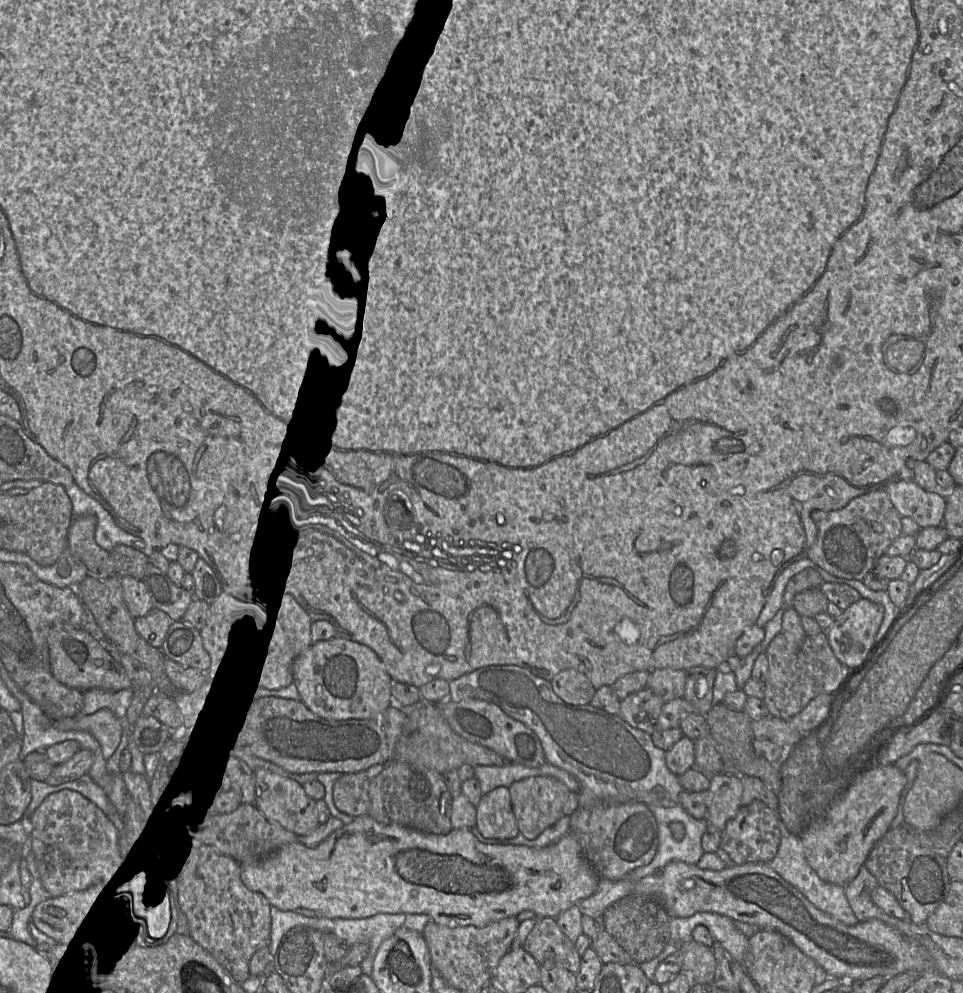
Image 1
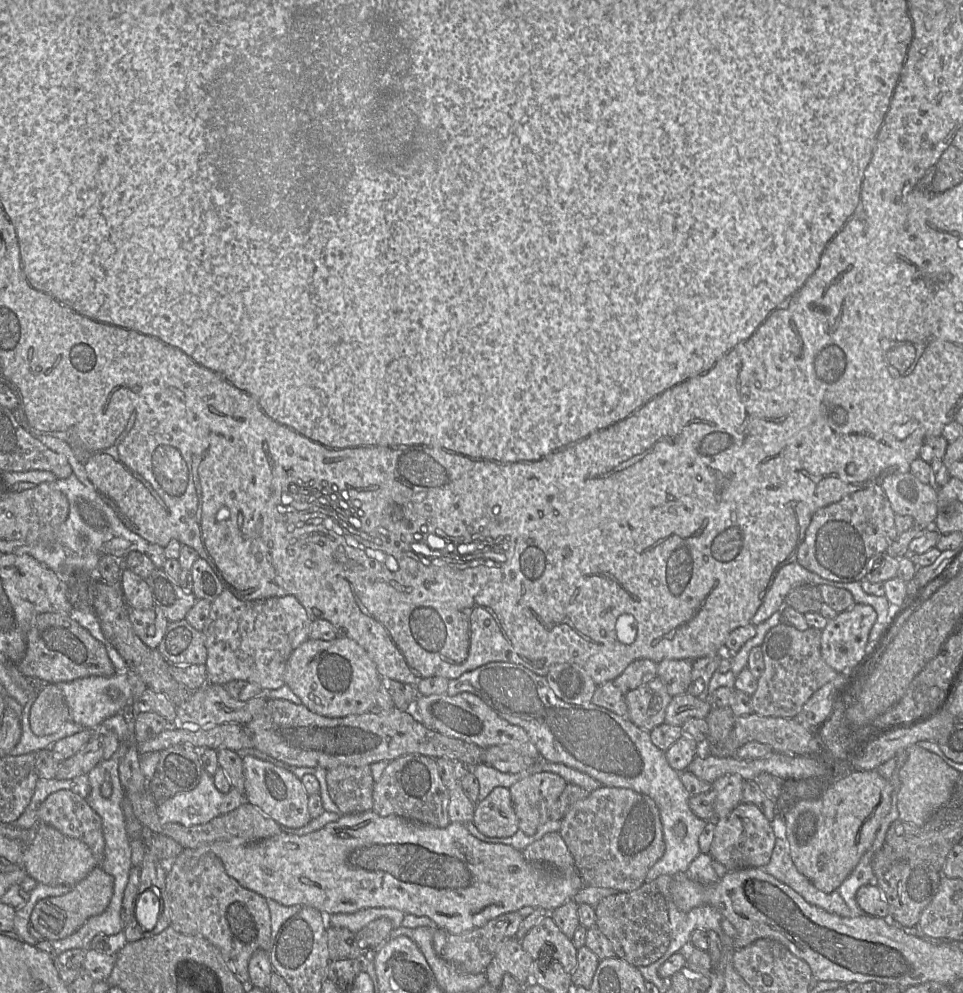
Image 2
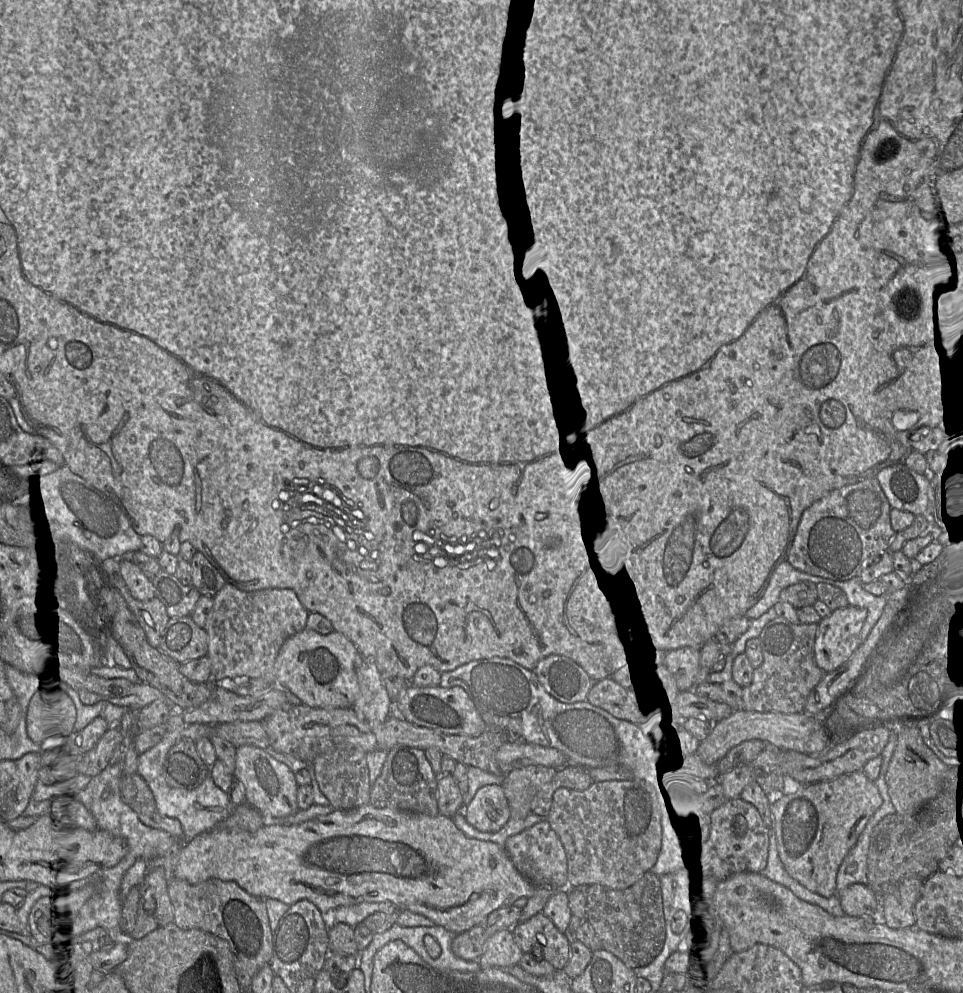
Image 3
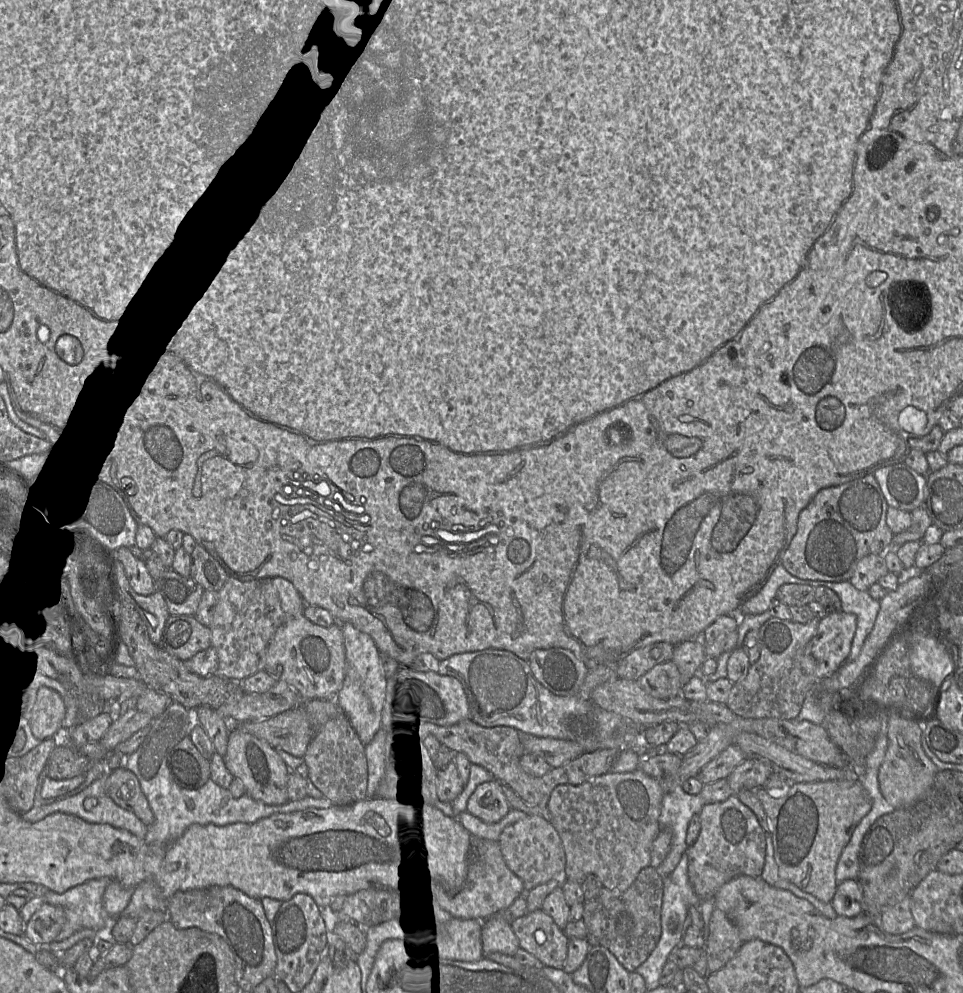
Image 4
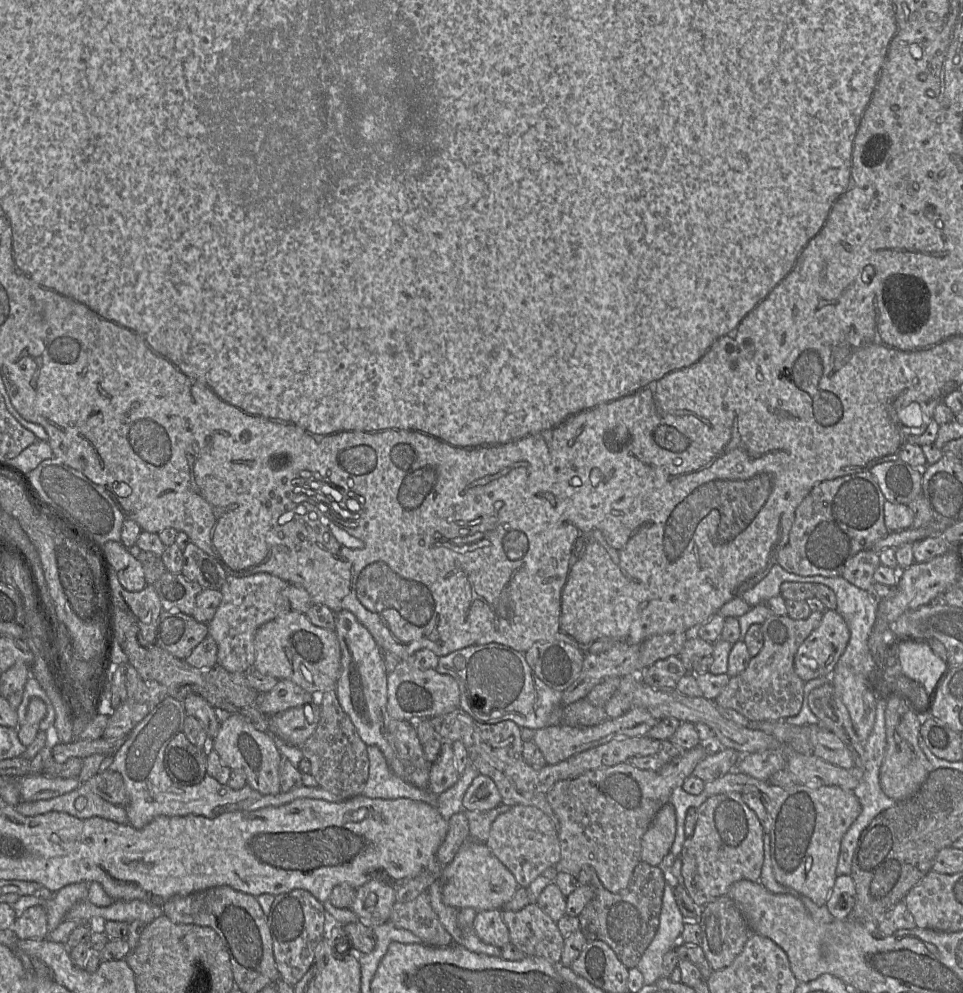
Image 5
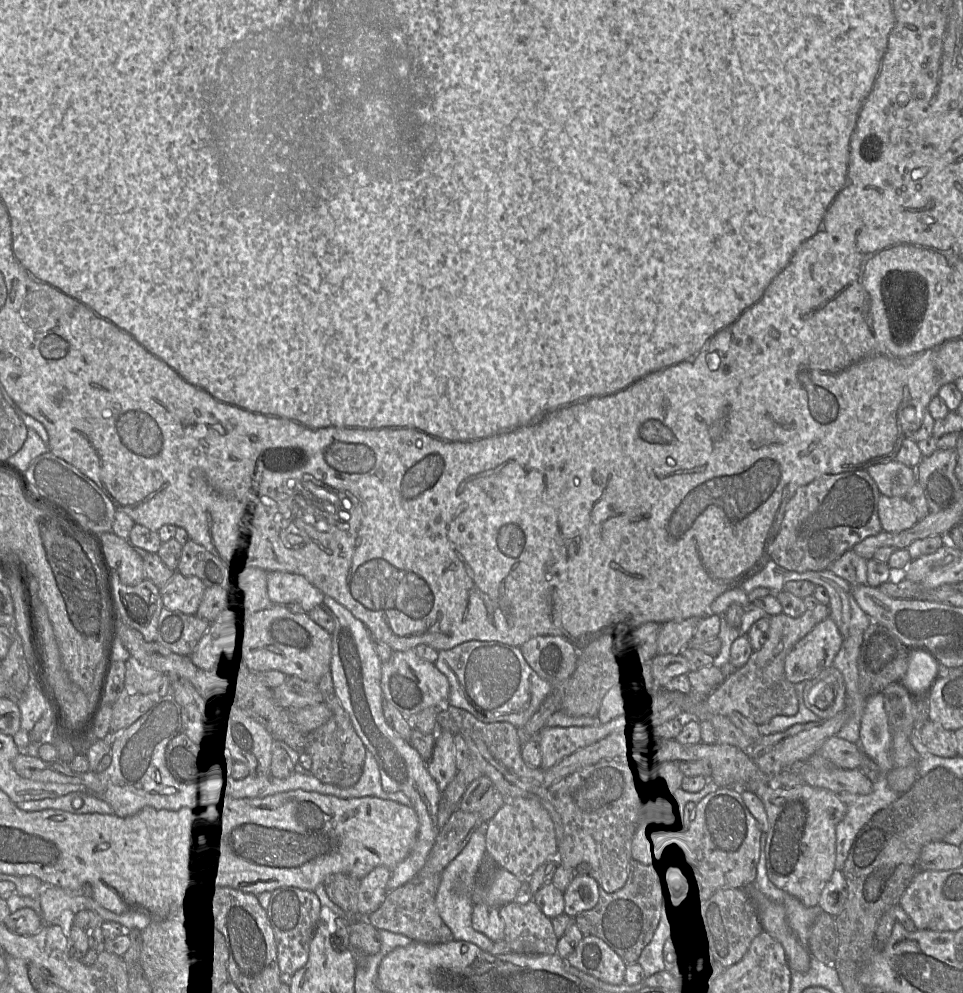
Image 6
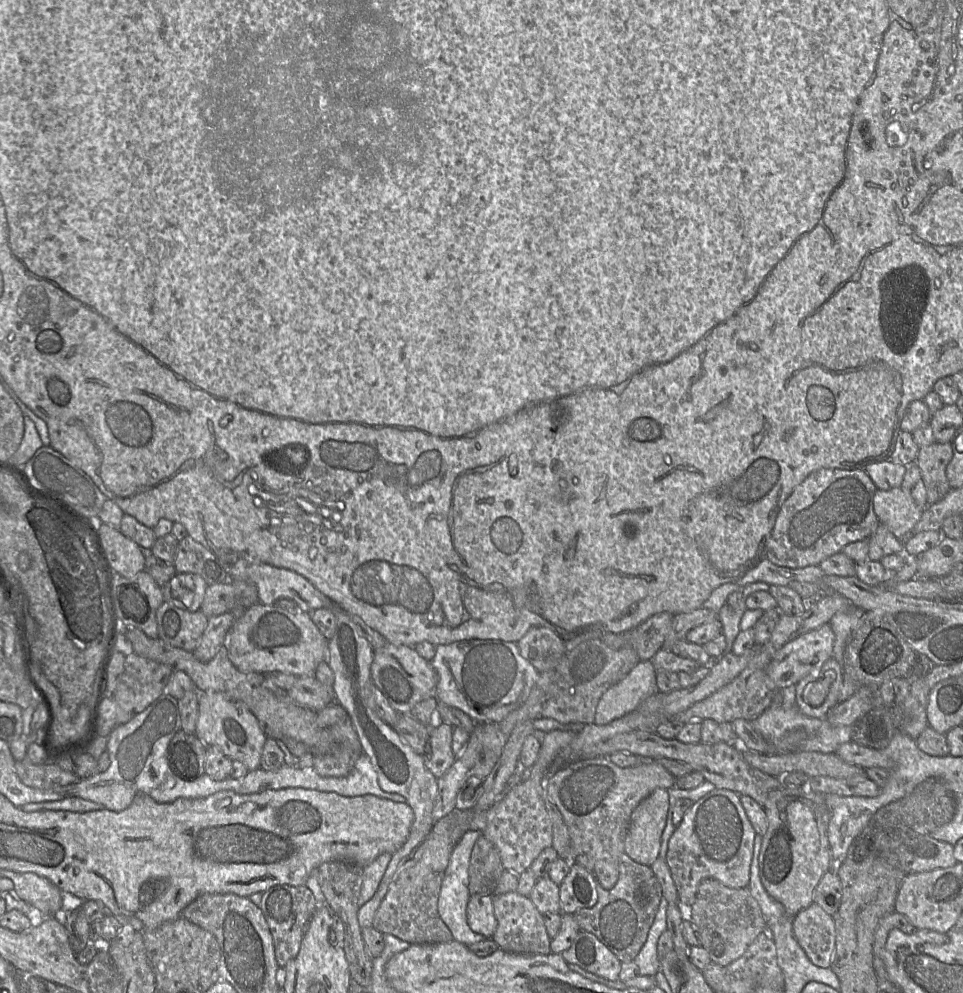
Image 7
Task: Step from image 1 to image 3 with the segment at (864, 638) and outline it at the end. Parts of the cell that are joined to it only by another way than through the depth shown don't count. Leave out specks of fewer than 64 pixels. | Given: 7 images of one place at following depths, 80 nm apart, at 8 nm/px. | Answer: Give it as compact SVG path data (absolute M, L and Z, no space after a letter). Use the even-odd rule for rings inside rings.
M848 606L821 619L814 643L814 660L825 673L850 659L861 643L861 630L867 617L865 608Z

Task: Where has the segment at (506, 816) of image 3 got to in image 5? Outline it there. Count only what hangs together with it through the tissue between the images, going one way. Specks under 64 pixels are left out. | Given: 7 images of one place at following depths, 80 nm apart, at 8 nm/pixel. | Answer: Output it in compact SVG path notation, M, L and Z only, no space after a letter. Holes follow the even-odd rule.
M479 775L467 789L462 804L464 810L488 811L502 804L502 798L492 779Z

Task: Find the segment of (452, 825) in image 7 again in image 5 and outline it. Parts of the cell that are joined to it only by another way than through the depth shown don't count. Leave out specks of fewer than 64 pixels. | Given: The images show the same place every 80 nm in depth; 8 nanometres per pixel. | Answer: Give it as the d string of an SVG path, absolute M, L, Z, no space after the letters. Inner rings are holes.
M427 891L410 902L395 902L387 922L412 932L425 945L447 947L454 944L453 937L433 911Z

